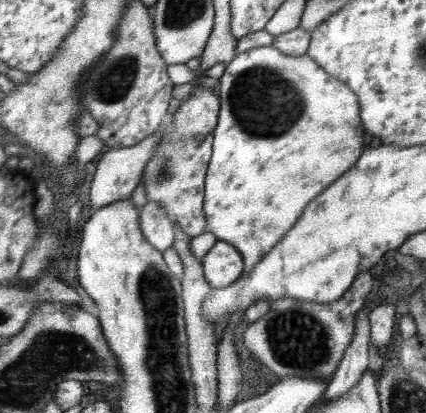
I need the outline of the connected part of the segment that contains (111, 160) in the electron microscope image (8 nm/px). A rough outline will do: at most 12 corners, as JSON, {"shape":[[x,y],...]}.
{"shape":[[161,134],[105,152],[89,204],[131,199]]}

